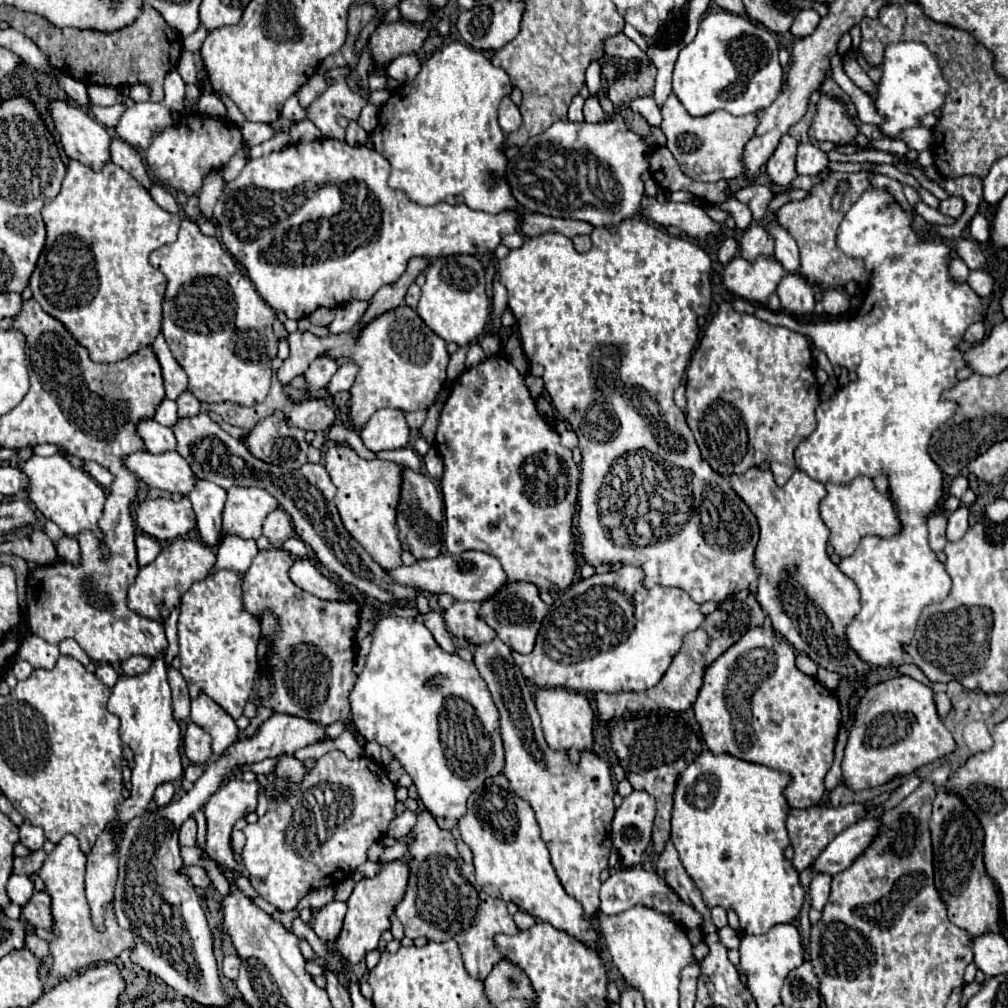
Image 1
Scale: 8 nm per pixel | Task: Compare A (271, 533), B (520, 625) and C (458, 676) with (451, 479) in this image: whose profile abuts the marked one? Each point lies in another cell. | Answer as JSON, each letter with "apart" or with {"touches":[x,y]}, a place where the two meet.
{"A":"apart","B":{"touches":[527,581]},"C":"apart"}

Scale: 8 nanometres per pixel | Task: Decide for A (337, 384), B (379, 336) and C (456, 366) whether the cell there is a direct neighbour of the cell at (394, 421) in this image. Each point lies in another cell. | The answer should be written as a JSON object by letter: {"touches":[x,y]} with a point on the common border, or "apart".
{"A":"apart","B":{"touches":[380,409]},"C":"apart"}

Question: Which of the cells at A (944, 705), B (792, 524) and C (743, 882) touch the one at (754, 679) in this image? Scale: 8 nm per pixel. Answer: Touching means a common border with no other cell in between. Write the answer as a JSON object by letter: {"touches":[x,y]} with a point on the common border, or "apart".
{"A":"apart","B":{"touches":[785,639]},"C":{"touches":[761,765]}}

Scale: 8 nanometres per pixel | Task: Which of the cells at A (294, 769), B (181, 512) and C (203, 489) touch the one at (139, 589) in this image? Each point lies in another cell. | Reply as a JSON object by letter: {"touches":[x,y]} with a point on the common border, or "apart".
{"A":"apart","B":{"touches":[177,537]},"C":{"touches":[204,543]}}

